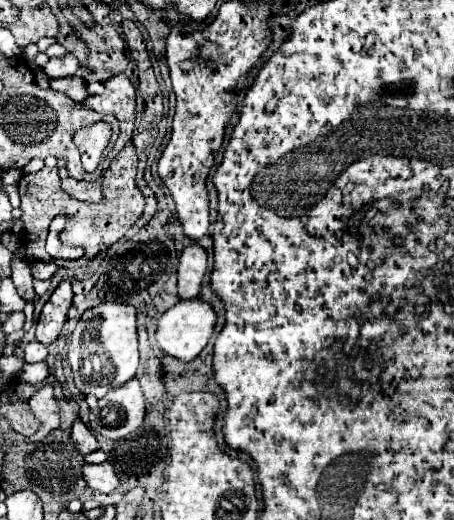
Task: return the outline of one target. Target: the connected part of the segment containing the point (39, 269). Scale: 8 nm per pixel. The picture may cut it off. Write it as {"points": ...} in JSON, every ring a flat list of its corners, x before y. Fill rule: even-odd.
{"points":[[34,262,31,266,31,273,34,279,45,280,51,278,57,271,54,262]]}

